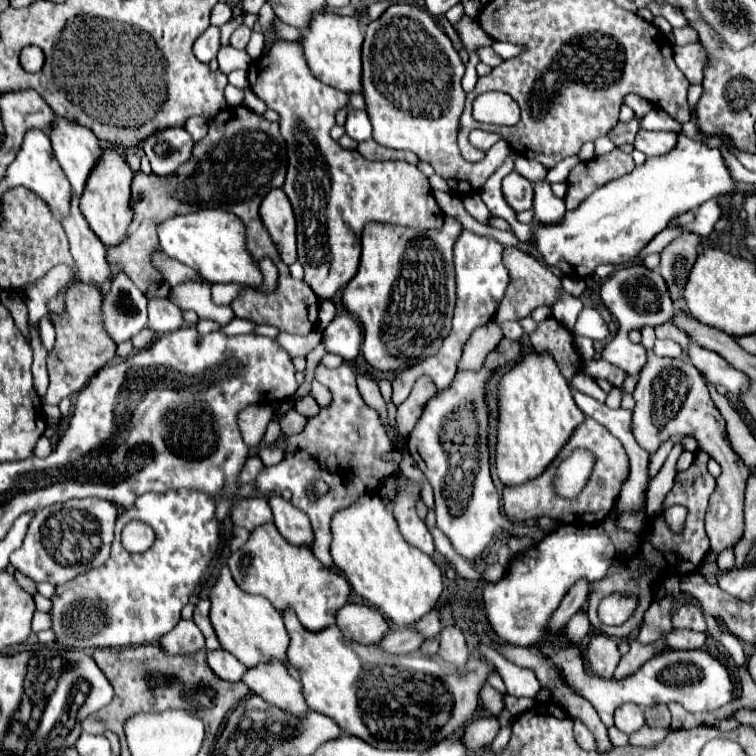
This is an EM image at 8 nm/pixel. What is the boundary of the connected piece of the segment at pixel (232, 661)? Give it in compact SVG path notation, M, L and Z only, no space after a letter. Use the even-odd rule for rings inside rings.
M221 648L219 650L207 650L207 664L219 678L229 680L229 682L239 682L247 670L245 664L241 664L233 654L229 654Z

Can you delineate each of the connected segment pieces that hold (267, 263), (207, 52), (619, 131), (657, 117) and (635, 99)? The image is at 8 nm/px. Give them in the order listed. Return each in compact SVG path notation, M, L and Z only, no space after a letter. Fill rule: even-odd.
M263 258L261 260L261 270L263 270L263 276L265 276L265 284L261 286L261 292L269 293L274 291L269 291L269 288L273 288L275 286L275 280L277 280L277 266L275 266L275 262L271 260L271 258Z
M209 26L197 40L195 40L195 44L193 44L193 54L201 60L201 62L205 62L205 64L209 64L215 56L217 56L217 50L219 50L219 28L217 26Z
M633 118L629 124L617 124L617 128L613 128L613 132L609 132L609 138L615 142L615 146L621 146L621 144L633 144L635 136L637 136L637 130L639 130L639 120Z
M653 108L641 120L641 128L645 128L645 130L673 130L673 132L679 132L679 122L671 120L671 116L665 116L661 110Z
M627 94L627 96L623 98L623 104L627 104L629 108L633 108L633 112L635 112L637 118L643 118L643 116L653 108L645 98L641 98L641 96L637 96L637 94Z

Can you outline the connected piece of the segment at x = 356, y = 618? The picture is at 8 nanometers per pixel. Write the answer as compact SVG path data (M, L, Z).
M345 604L337 612L337 626L347 640L359 644L377 644L381 636L389 630L387 620L375 608L363 604Z

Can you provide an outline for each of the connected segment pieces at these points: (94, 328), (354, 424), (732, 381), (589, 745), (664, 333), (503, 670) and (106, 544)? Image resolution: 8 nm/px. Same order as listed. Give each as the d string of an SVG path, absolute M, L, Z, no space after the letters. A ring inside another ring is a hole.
M77 280L69 288L65 288L63 298L65 298L63 314L51 314L57 340L47 356L47 370L51 382L49 390L43 396L43 402L51 406L59 406L63 398L69 398L75 392L79 392L97 370L101 370L109 360L113 360L117 348L113 340L109 340L109 336L101 330L101 312L99 312L101 290L95 284L85 284Z
M345 362L335 370L317 366L314 377L329 388L333 396L331 404L321 408L319 414L307 418L307 424L299 434L285 440L285 458L275 466L265 468L255 482L257 482L257 494L279 494L281 490L293 492L291 504L303 510L313 526L313 548L311 548L313 554L325 566L337 570L329 552L333 512L349 508L361 496L375 492L379 484L397 470L395 462L383 460L383 454L391 452L395 446L387 434L387 428L381 422L381 416L371 406L367 406L359 396L353 370ZM319 476L325 478L325 482L329 484L329 492L317 502L311 502L305 496L305 490L309 482L317 480Z
M693 342L687 346L687 362L691 362L701 372L707 384L713 384L713 386L721 384L733 394L739 394L749 380L743 372L737 372L735 368L731 368L719 354L705 350Z
M575 722L575 740L577 740L577 744L581 744L583 750L595 750L593 734L581 722Z
M671 322L655 326L655 334L657 334L657 338L673 338L673 340L677 340L683 346L683 350L685 350L685 344L689 344L687 336L679 328L675 328Z
M481 646L481 652L485 654L487 660L491 660L497 666L497 670L507 686L507 694L529 696L529 698L537 696L537 692L541 690L541 684L531 668L521 668L521 666L509 662L507 658L503 658L497 650L493 650L489 646Z
M101 498L69 500L65 506L69 506L69 508L55 506L53 512L49 512L47 520L45 520L43 512L39 512L35 516L35 520L31 520L31 524L29 524L29 532L25 536L27 540L11 556L11 564L25 576L33 578L35 582L51 582L51 584L59 586L59 584L73 580L79 572L87 572L91 568L105 564L109 558L109 550L111 550L111 542L113 542L113 526L115 526L115 520L119 514L117 506L111 502L105 502ZM77 508L89 508L89 512L97 512L97 518L93 514L81 512Z

